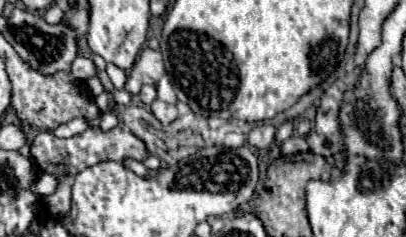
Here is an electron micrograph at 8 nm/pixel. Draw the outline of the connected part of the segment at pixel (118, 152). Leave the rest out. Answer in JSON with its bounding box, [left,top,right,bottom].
[29,126,149,220]

